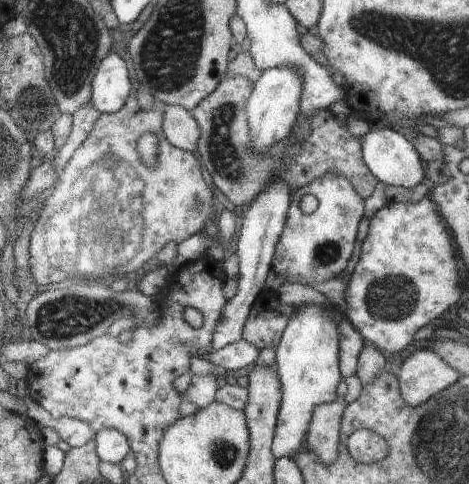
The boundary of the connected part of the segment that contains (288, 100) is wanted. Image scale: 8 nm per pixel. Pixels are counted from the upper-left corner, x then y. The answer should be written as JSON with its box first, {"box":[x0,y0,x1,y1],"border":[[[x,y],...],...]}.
{"box":[245,68,301,152],"border":[[[270,68],[260,74],[245,105],[249,136],[255,152],[266,152],[270,146],[284,141],[293,133],[301,91],[301,77],[292,68]]]}

